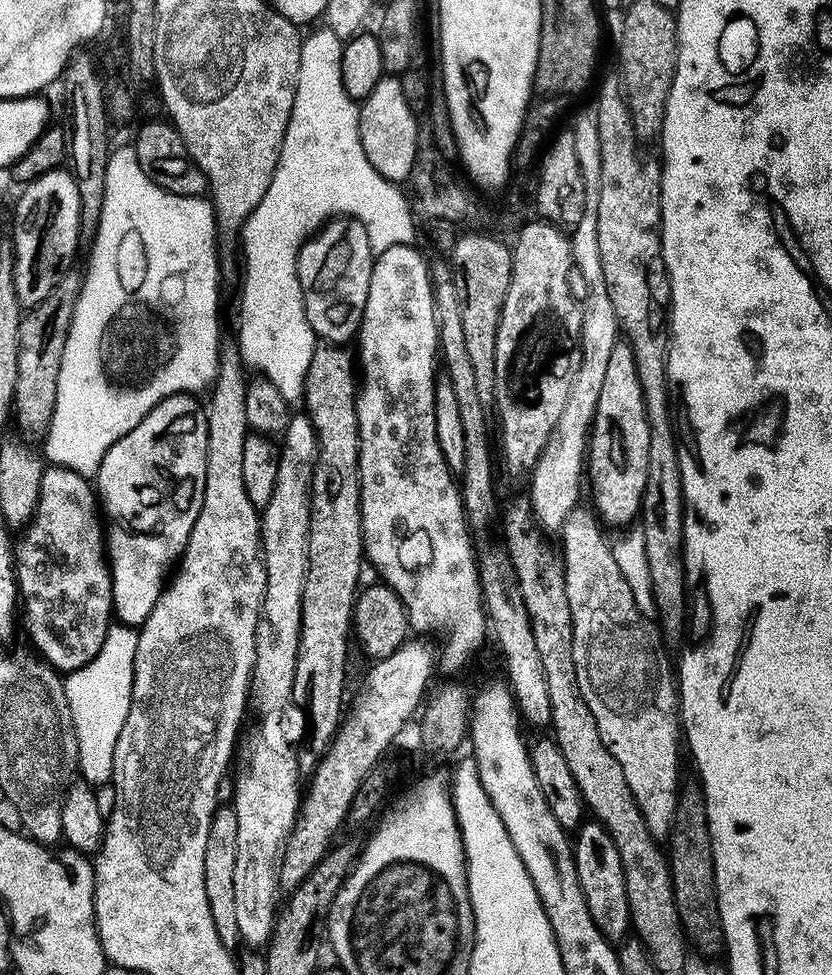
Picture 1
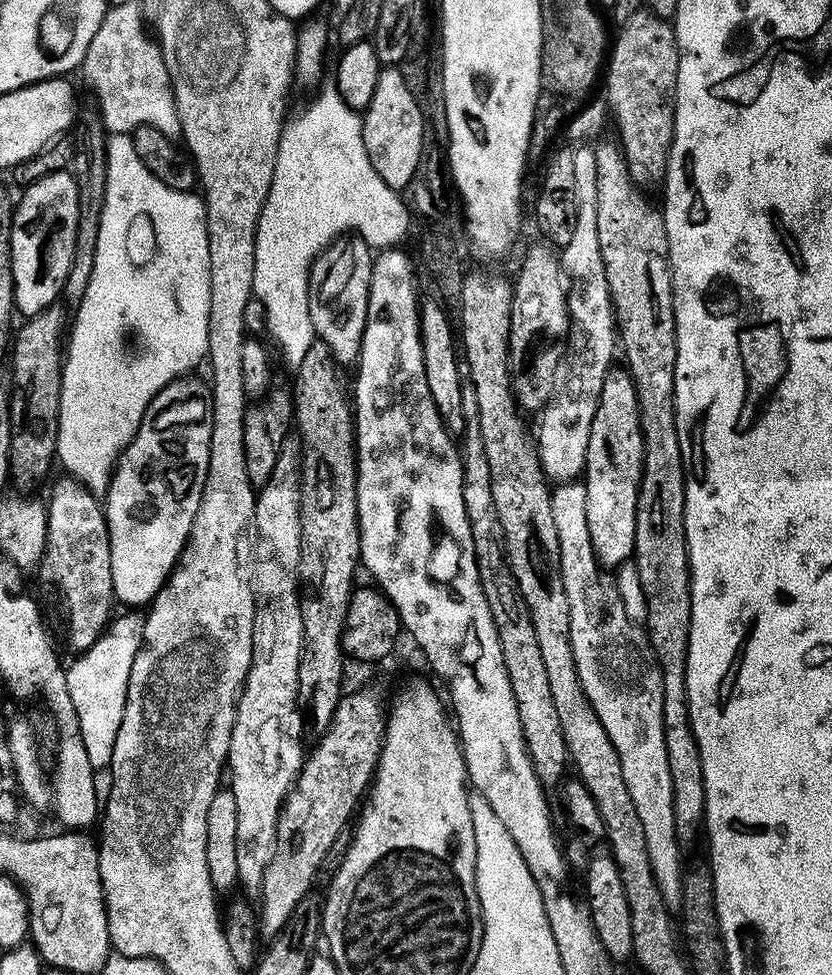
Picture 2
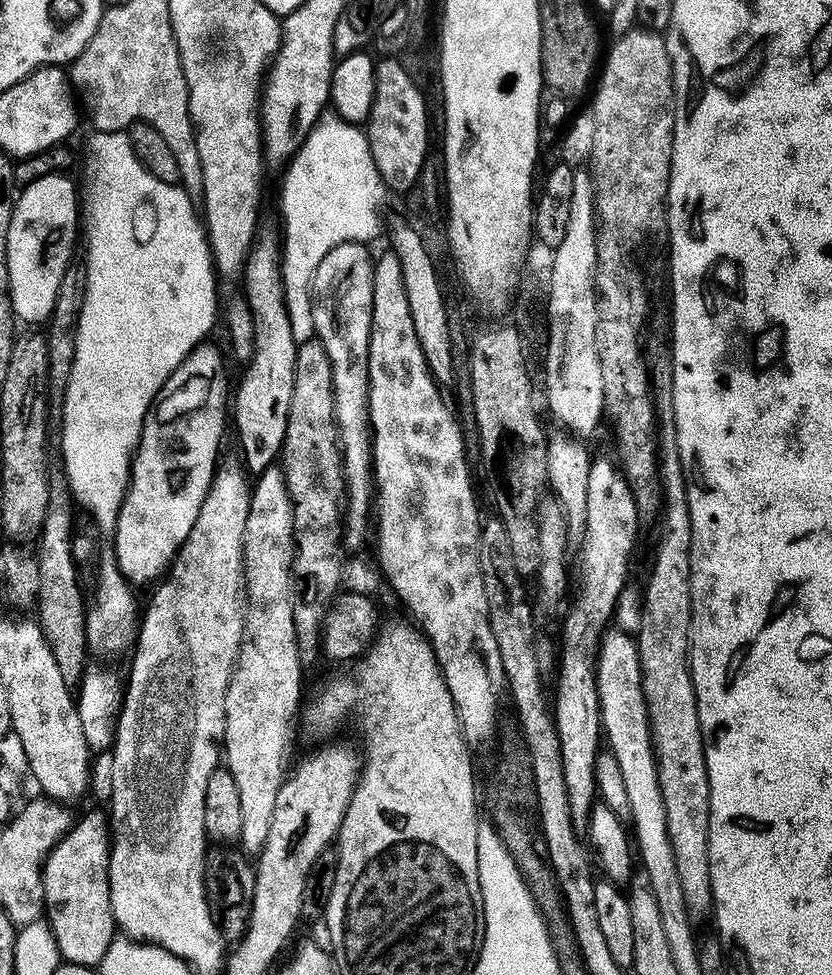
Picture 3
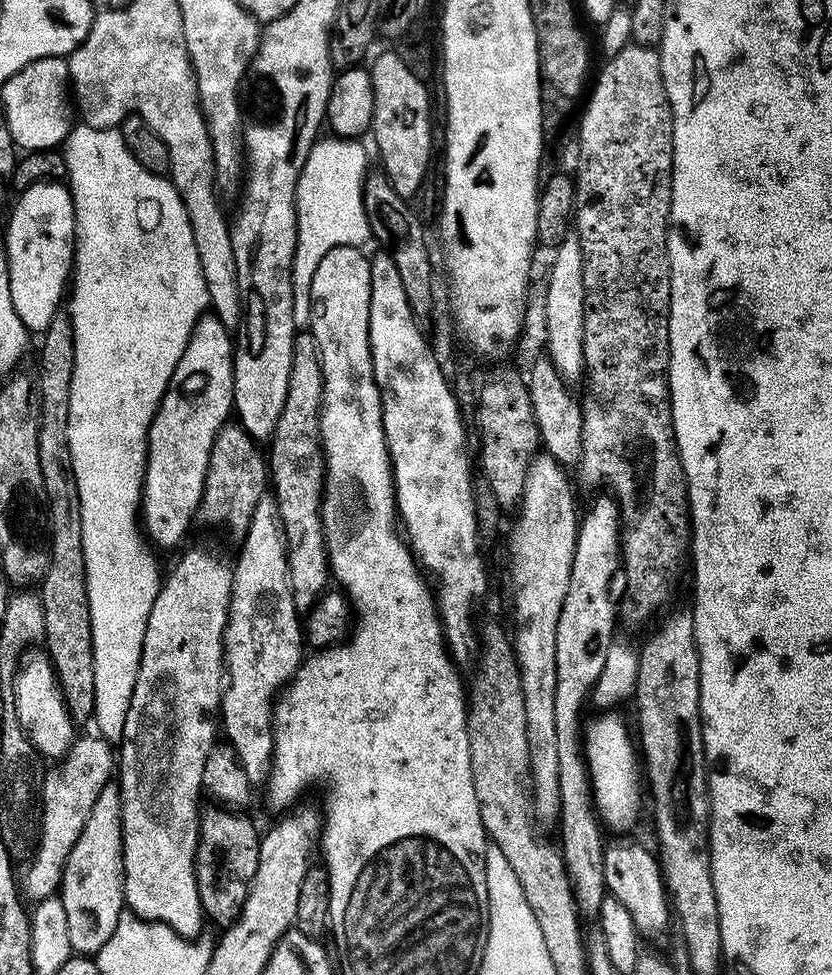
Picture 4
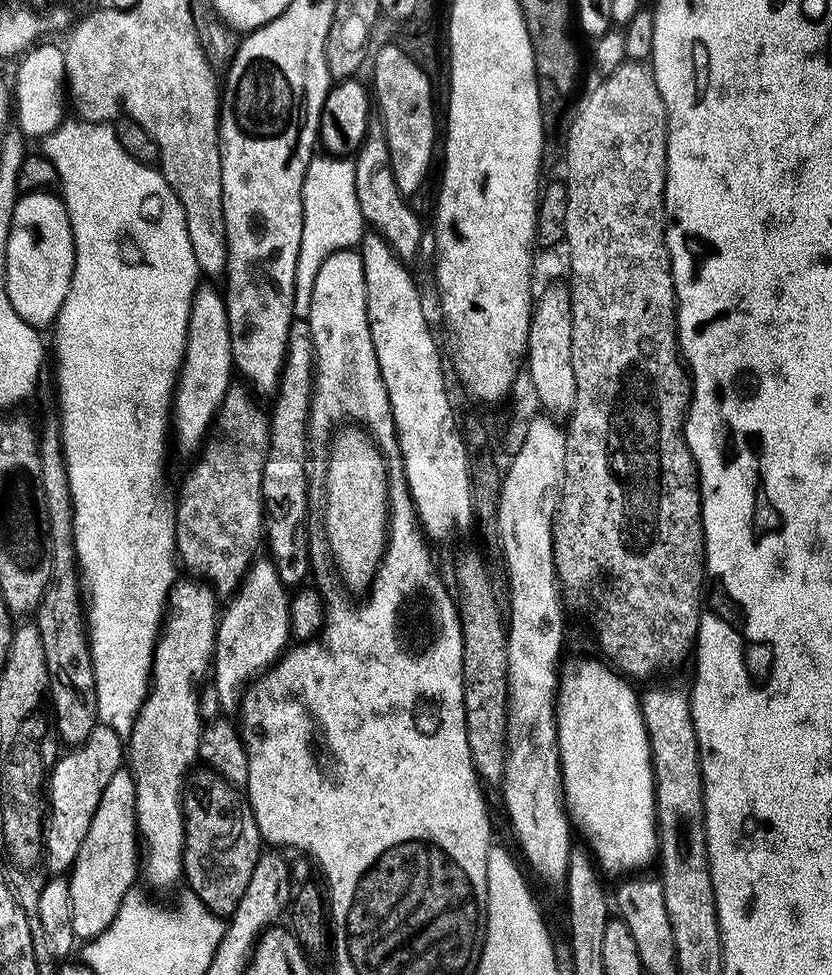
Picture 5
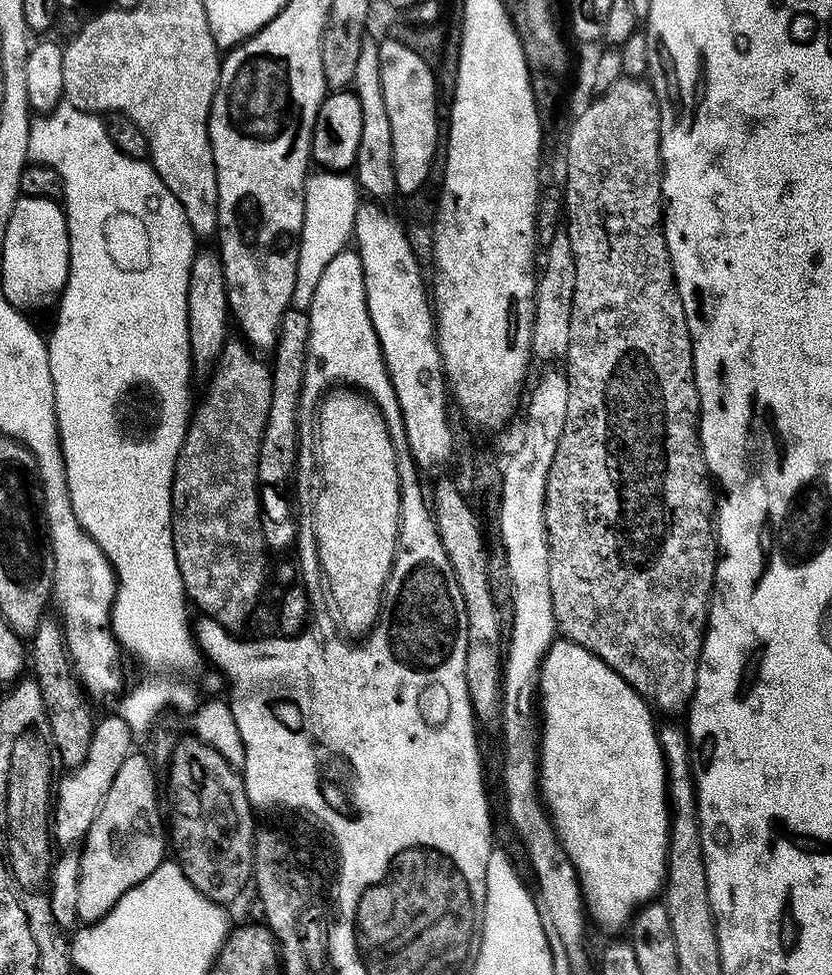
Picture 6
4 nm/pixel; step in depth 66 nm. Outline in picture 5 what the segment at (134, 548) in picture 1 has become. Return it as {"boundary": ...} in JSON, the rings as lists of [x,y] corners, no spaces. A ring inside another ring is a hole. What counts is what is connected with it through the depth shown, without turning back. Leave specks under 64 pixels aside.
{"boundary":[[[201,283],[192,296],[192,305],[186,326],[184,361],[172,394],[170,428],[176,432],[176,448],[182,455],[191,457],[199,453],[216,418],[216,411],[234,380],[230,322],[224,301],[225,293]],[[233,376],[233,377],[232,377]],[[192,452],[192,453],[191,453]]]}

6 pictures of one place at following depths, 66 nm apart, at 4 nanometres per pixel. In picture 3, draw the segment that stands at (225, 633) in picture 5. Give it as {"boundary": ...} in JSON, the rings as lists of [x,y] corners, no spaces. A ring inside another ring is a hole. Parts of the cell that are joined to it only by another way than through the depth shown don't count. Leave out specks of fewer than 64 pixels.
{"boundary":[[[279,466],[267,468],[255,477],[250,488],[250,510],[246,518],[246,534],[244,535],[244,587],[246,589],[246,603],[244,606],[244,633],[240,643],[240,653],[236,659],[236,669],[232,672],[230,686],[226,690],[226,726],[224,727],[224,742],[222,756],[226,761],[226,767],[234,774],[234,780],[238,782],[238,798],[242,801],[242,830],[238,837],[238,844],[249,857],[259,857],[260,851],[266,846],[266,834],[270,834],[270,818],[274,814],[274,798],[278,798],[278,790],[284,785],[284,781],[290,772],[292,760],[292,719],[297,719],[300,704],[300,668],[302,661],[298,642],[294,634],[294,597],[298,594],[297,585],[294,583],[292,560],[296,557],[296,539],[293,538],[294,522],[292,521],[292,503],[284,470]]]}

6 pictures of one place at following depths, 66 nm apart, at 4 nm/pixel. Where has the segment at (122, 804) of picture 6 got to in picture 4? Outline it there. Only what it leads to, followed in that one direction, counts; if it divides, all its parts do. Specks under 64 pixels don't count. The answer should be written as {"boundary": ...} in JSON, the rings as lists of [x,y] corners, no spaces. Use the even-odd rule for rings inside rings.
{"boundary":[[[109,782],[98,794],[98,802],[94,802],[94,810],[90,810],[90,818],[86,818],[86,826],[82,826],[82,834],[78,834],[78,842],[66,858],[64,876],[60,880],[58,895],[66,910],[67,929],[70,946],[76,954],[95,954],[114,934],[121,916],[125,915],[124,903],[124,851],[122,850],[122,798],[120,785]]]}

